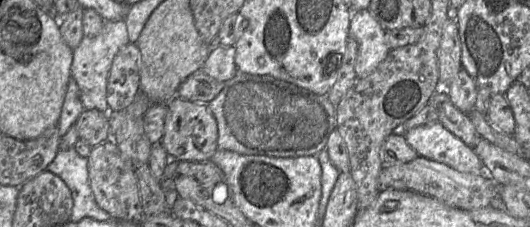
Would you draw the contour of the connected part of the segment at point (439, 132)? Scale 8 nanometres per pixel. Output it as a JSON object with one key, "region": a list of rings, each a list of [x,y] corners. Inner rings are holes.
{"region":[[[438,121],[412,128],[404,136],[419,156],[444,163],[460,172],[485,172],[483,163],[474,149]]]}

